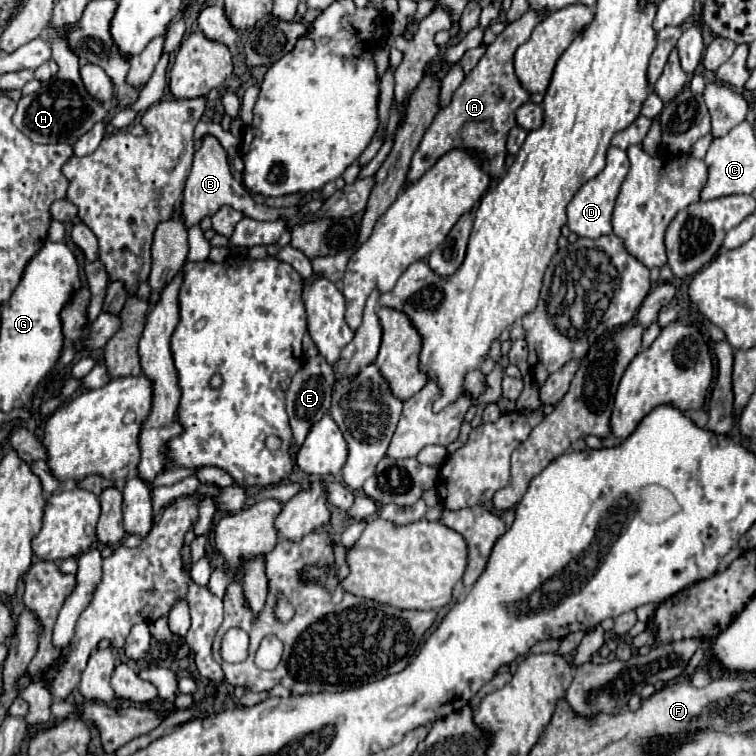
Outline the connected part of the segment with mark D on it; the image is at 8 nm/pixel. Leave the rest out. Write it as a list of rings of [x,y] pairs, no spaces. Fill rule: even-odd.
[[[610,148],[606,156],[606,168],[592,180],[588,180],[568,204],[568,226],[574,234],[586,236],[586,238],[600,238],[600,236],[612,234],[612,208],[620,192],[620,186],[628,176],[628,170],[630,170],[630,160],[626,152],[620,148]]]

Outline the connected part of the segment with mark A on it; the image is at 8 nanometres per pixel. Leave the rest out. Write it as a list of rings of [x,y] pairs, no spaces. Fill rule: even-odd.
[[[528,10],[520,20],[506,24],[504,32],[486,48],[486,54],[480,58],[478,66],[474,70],[470,70],[470,74],[458,86],[450,104],[440,108],[438,114],[434,116],[430,128],[426,130],[420,146],[416,148],[416,152],[412,156],[410,170],[406,176],[406,186],[420,180],[424,176],[424,172],[428,172],[440,156],[444,156],[446,152],[450,152],[454,148],[480,158],[482,170],[486,170],[486,174],[492,178],[492,184],[496,184],[502,178],[502,174],[506,170],[506,164],[504,164],[506,138],[508,138],[510,128],[516,126],[514,112],[518,110],[518,106],[526,104],[530,98],[530,94],[520,86],[520,82],[514,74],[512,58],[514,58],[516,48],[522,46],[530,38],[534,26],[542,18],[544,16],[540,16],[538,12]]]

